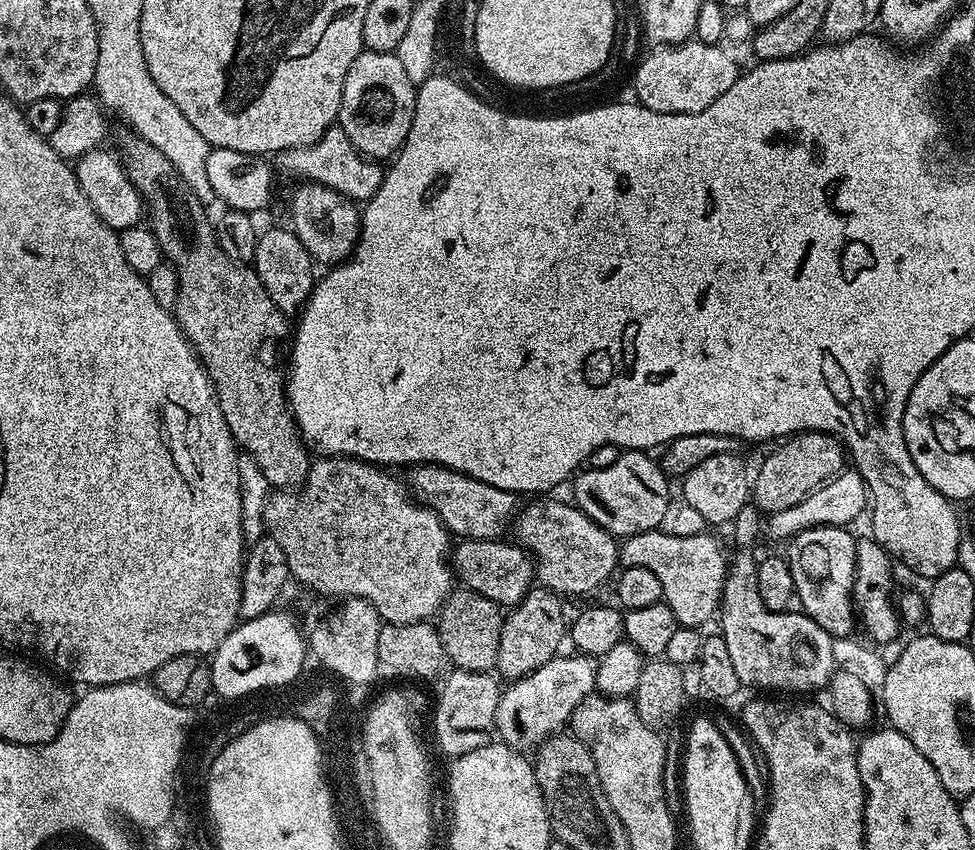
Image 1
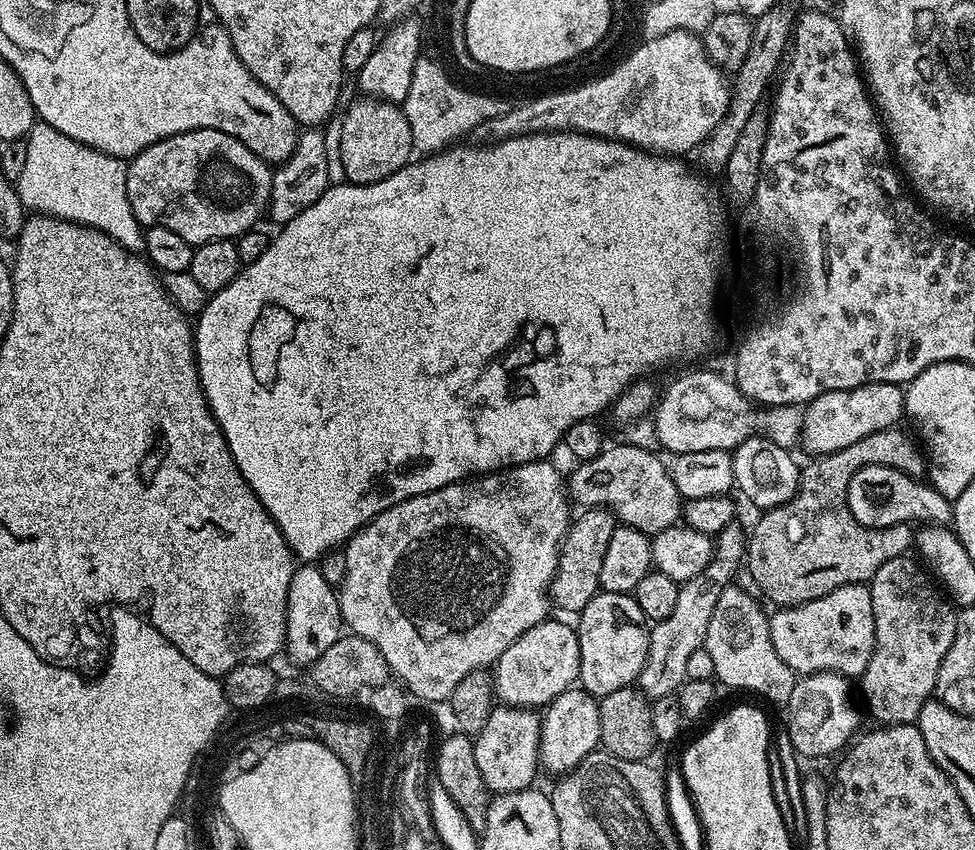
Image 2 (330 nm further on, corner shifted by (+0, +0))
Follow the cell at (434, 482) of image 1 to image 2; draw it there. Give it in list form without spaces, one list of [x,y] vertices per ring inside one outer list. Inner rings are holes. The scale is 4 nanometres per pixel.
[[[616,444],[605,447],[592,460],[586,460],[575,465],[572,473],[567,473],[566,487],[568,495],[580,506],[587,508],[606,508],[613,513],[620,524],[628,524],[632,528],[638,528],[653,537],[656,533],[675,528],[682,520],[682,497],[674,486],[672,473],[667,463],[663,464],[648,448],[642,448],[638,444]]]

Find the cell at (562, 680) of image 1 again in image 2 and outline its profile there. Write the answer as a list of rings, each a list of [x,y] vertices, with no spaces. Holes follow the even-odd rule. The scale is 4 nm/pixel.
[[[511,706],[493,707],[490,718],[486,718],[486,726],[474,737],[474,758],[478,761],[478,771],[482,773],[482,782],[489,793],[517,792],[523,788],[533,787],[532,780],[540,768],[540,721],[539,711],[531,708],[513,708]]]

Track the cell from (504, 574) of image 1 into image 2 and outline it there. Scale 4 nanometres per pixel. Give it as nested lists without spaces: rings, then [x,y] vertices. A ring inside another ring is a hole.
[[[587,508],[581,513],[577,519],[573,519],[564,536],[556,577],[549,588],[549,597],[555,607],[557,604],[560,609],[572,614],[578,614],[584,609],[590,598],[601,589],[602,558],[606,556],[610,538],[618,527],[616,517],[606,508]]]

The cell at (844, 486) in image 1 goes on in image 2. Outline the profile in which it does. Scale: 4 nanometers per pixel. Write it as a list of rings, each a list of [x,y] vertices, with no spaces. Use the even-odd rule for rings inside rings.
[[[871,464],[859,468],[850,478],[848,487],[850,514],[867,528],[889,528],[895,524],[908,524],[912,520],[924,520],[928,526],[948,526],[953,523],[953,501],[946,499],[938,490],[917,477],[907,476],[900,468],[885,464]]]

